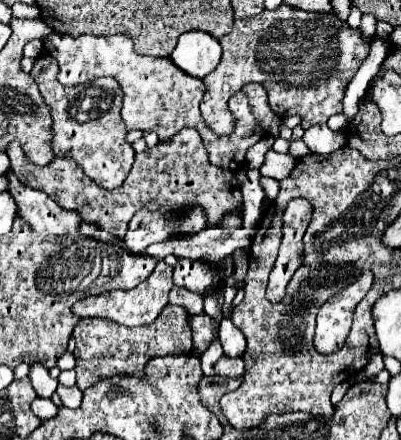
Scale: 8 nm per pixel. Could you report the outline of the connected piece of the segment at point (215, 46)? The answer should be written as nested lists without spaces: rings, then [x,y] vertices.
[[[189,31],[179,37],[171,61],[185,73],[203,79],[219,65],[221,45],[205,31]]]

